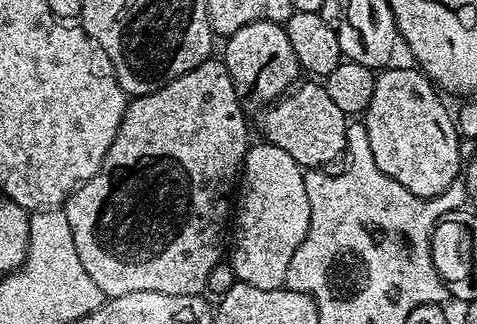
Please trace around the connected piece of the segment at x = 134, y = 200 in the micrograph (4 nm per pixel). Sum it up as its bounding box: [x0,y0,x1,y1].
[64,58,252,297]

